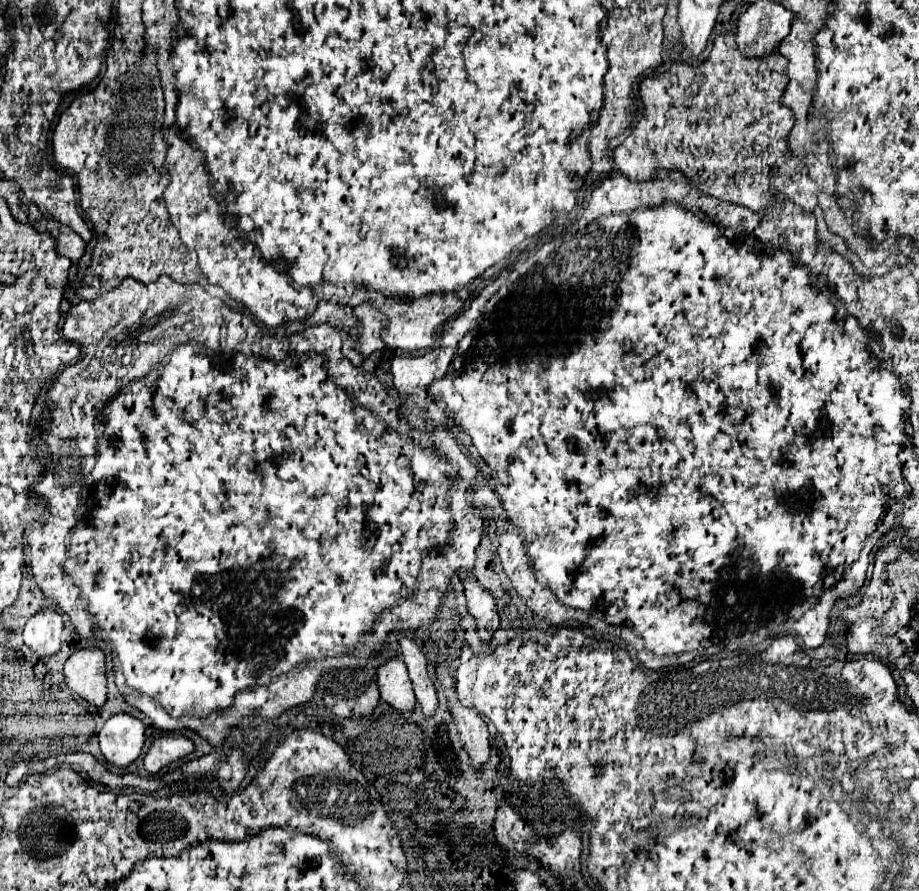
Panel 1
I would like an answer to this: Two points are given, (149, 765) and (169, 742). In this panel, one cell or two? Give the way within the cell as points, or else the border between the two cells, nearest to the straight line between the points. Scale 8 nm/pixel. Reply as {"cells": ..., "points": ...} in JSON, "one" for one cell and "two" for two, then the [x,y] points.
{"cells":"one","points":[[156,746]]}

